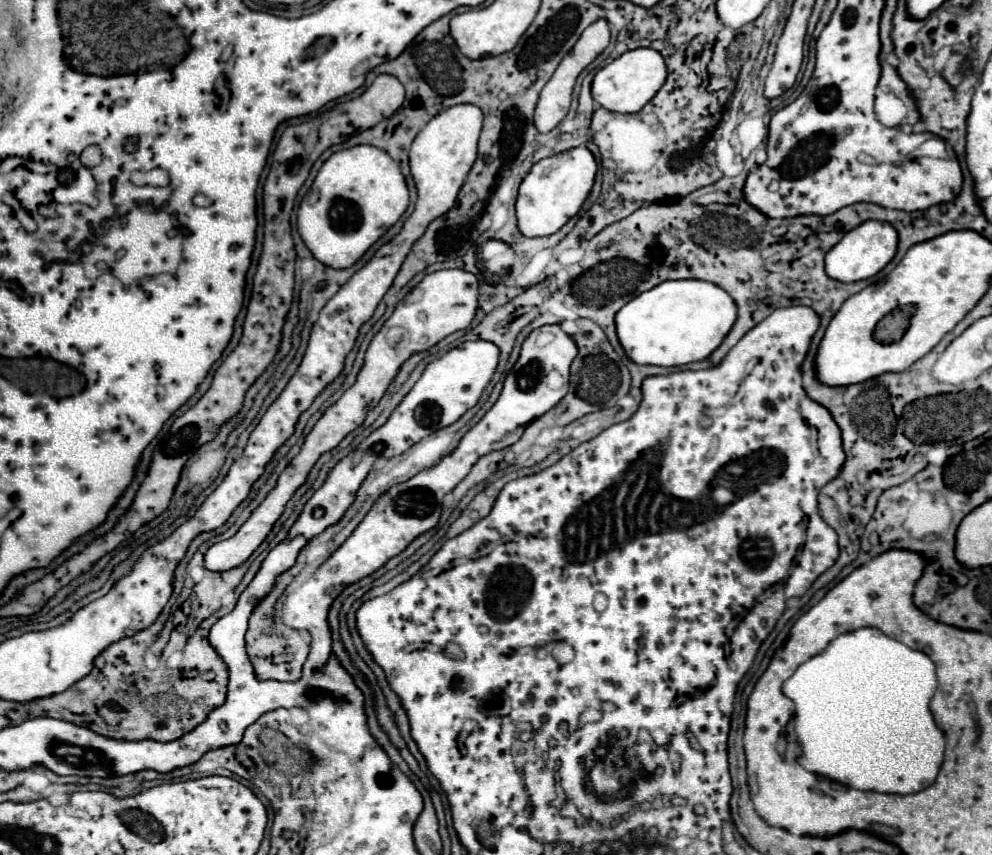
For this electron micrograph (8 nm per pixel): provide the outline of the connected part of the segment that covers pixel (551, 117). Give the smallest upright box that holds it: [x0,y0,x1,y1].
[534,19,610,133]

